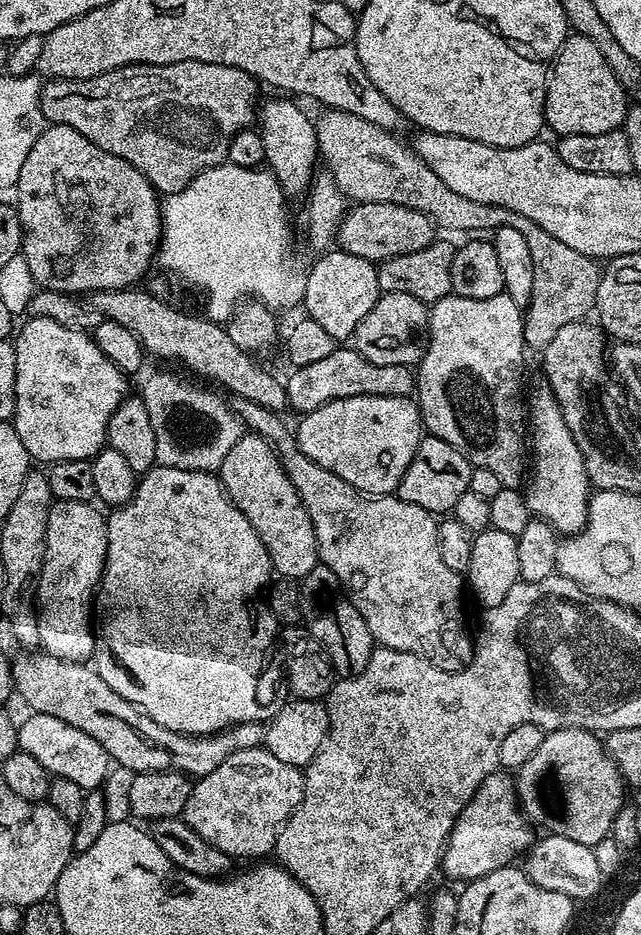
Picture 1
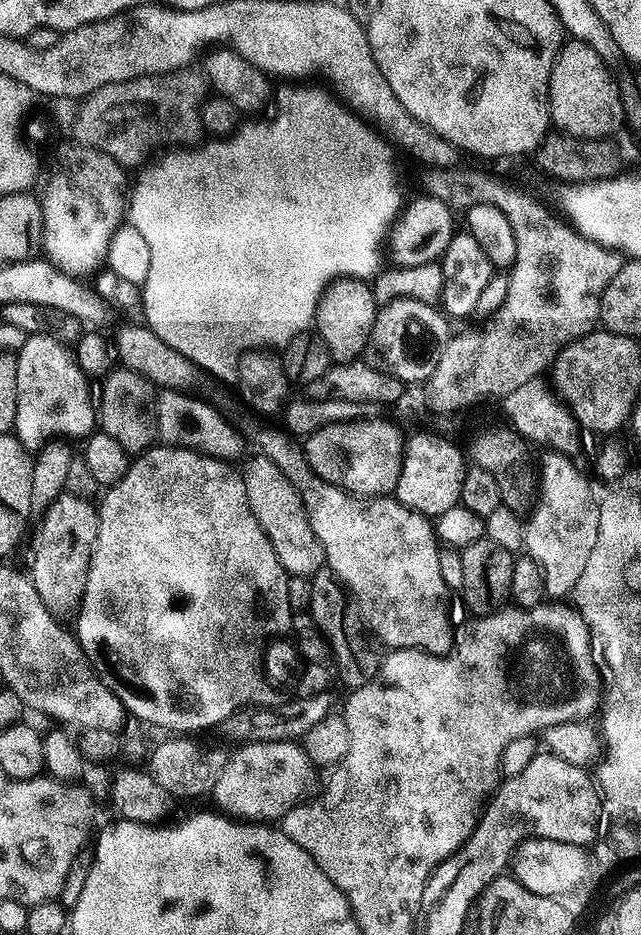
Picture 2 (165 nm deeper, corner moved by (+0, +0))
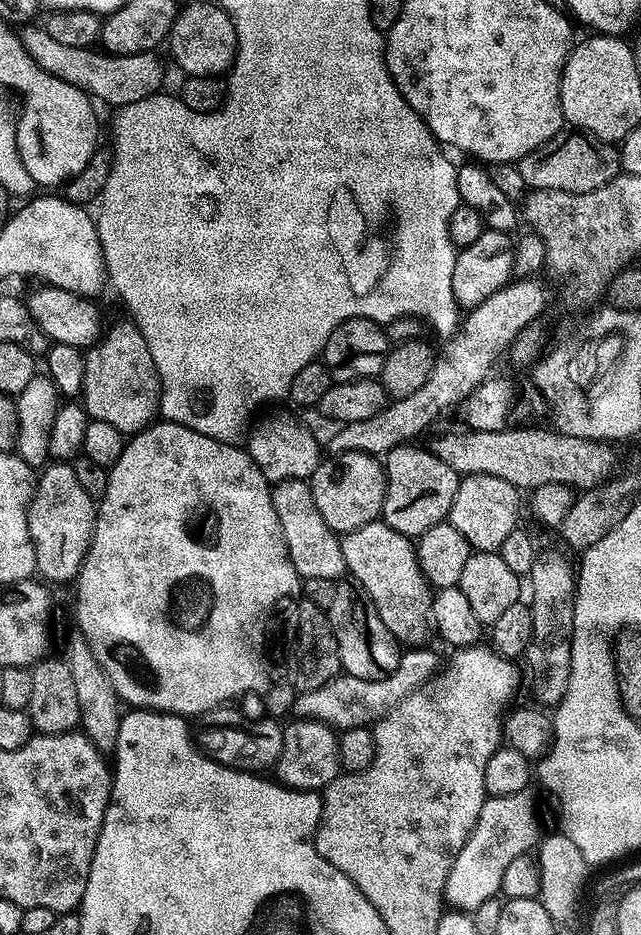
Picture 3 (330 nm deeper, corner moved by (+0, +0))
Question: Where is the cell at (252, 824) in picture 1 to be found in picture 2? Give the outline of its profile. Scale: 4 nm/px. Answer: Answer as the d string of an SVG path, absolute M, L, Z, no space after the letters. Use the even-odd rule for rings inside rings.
M254 740L245 745L245 748L229 755L226 770L222 770L211 795L216 796L221 804L219 807L234 818L245 818L250 822L279 821L293 806L305 799L304 791L312 784L313 762L301 745L291 740Z

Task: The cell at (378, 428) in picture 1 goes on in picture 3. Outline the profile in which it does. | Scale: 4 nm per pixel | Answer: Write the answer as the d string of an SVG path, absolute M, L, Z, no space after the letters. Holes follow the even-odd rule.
M340 450L337 456L321 459L320 465L310 477L314 502L318 502L318 510L322 518L326 518L326 526L330 526L336 533L353 532L367 524L379 521L384 511L384 495L388 485L388 477L384 474L384 465L377 457L359 450Z

